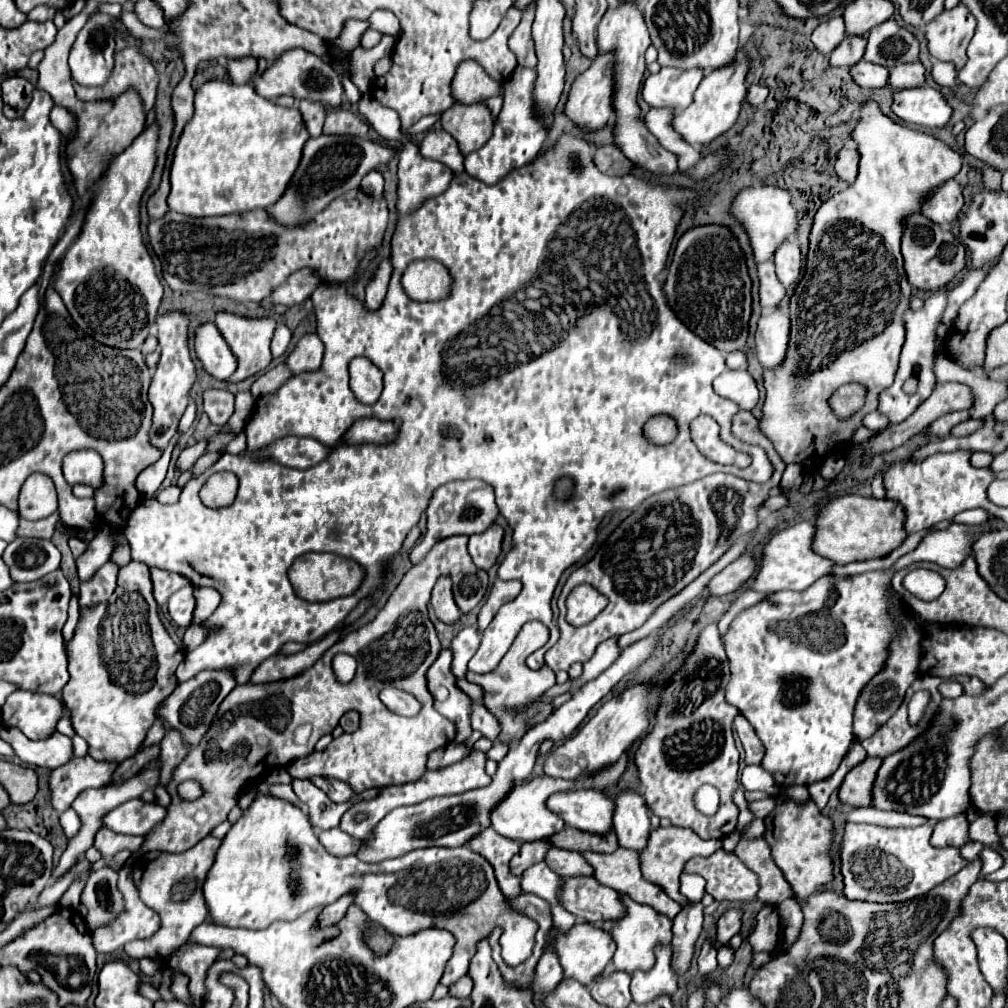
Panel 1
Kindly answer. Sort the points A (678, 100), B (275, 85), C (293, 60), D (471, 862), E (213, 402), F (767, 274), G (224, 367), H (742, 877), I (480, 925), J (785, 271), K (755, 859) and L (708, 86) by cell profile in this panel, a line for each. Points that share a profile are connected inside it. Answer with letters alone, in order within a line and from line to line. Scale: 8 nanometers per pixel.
A
B C
D I
E
F
G
H
J
K
L

